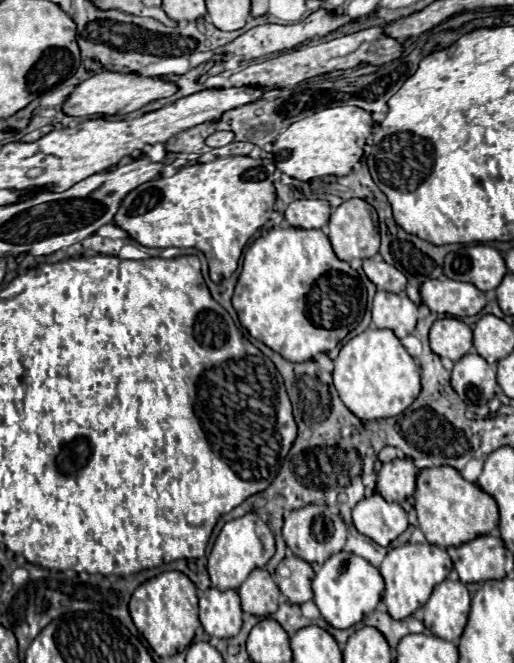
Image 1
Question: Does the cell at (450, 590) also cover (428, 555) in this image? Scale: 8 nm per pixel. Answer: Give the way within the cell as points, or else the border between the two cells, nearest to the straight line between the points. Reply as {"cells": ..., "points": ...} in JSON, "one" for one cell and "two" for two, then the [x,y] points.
{"cells":"two","points":[[421,611],[432,596],[434,587],[448,578]]}

